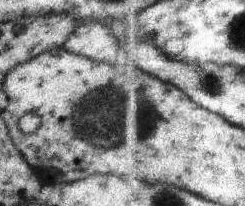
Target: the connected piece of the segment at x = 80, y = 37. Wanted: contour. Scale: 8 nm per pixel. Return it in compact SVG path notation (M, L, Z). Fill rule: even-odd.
M87 21L78 25L68 35L63 48L106 64L114 65L121 60L120 43L103 22Z

